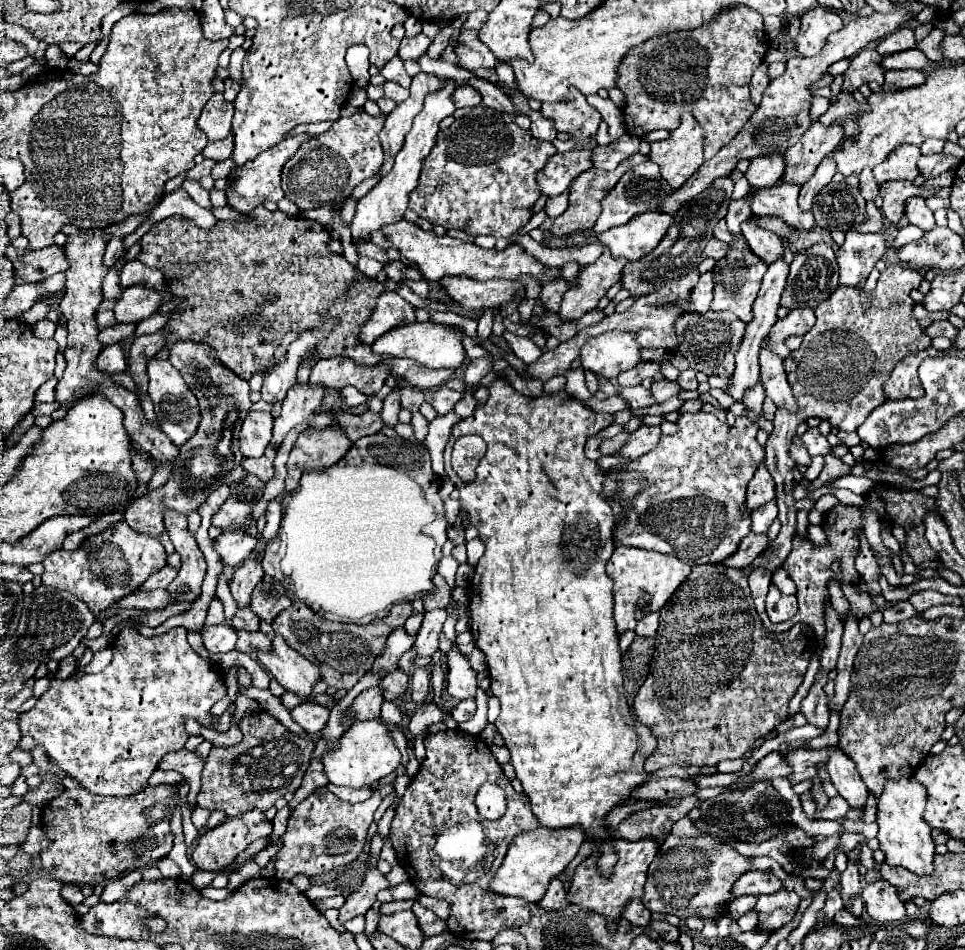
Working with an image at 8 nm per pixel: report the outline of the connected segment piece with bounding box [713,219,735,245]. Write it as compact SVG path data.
M723 219L717 223L713 237L715 237L715 239L719 239L719 241L725 241L725 243L729 243L729 245L731 245L731 243L733 243L733 239L735 239L735 237L733 237L733 233L727 229L727 225L725 225L725 221L723 221Z

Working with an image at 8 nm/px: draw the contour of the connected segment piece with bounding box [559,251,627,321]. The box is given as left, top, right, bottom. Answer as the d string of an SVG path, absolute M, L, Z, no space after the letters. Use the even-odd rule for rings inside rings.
M603 251L593 265L581 267L583 275L579 275L579 287L571 287L563 297L559 311L561 321L575 321L595 309L599 299L605 297L605 291L619 281L619 271L625 263L625 259L613 259L611 253Z

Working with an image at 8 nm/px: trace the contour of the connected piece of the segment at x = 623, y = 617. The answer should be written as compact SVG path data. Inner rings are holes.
M615 547L607 563L607 575L615 581L615 623L617 631L623 633L625 629L635 629L637 621L653 611L659 611L673 591L685 581L691 573L691 567L679 561L673 555L655 553L647 549L631 549L631 547Z

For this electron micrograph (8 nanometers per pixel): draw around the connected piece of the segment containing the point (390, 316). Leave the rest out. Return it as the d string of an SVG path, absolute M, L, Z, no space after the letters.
M387 291L377 299L377 307L375 307L371 319L363 325L359 337L363 343L371 345L371 343L375 343L375 339L379 339L391 327L407 325L413 321L415 321L413 305L409 301L405 301L401 295Z

